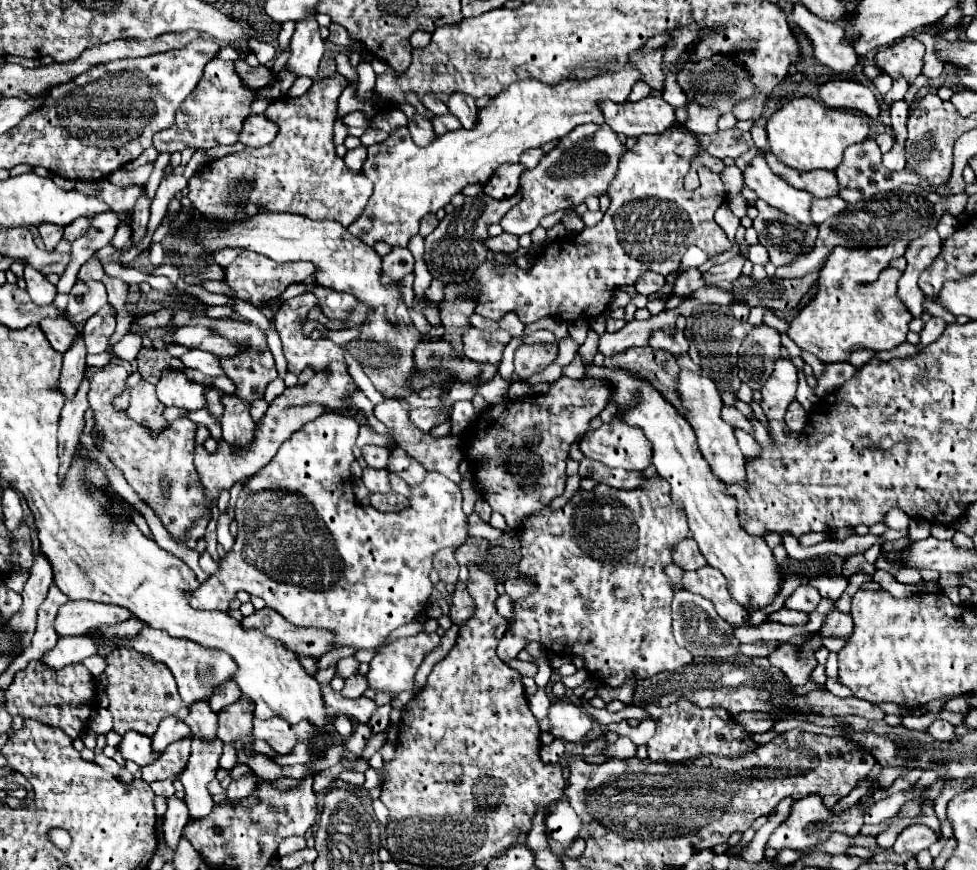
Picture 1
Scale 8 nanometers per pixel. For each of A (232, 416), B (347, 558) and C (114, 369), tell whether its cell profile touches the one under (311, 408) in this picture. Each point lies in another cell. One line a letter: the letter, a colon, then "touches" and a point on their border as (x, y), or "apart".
A: touches (242, 448)
B: touches (297, 430)
C: touches (199, 479)

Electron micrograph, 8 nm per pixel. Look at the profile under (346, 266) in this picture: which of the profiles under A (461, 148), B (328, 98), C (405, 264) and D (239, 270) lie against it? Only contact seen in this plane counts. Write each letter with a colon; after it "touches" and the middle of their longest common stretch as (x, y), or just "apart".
A: touches (359, 237)
B: touches (281, 212)
C: touches (382, 268)
D: touches (261, 254)

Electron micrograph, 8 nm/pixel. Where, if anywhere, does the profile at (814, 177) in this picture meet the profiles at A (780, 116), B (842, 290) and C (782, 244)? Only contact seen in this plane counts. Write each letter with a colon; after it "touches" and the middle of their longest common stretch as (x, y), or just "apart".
A: touches (796, 168)
B: apart
C: apart

